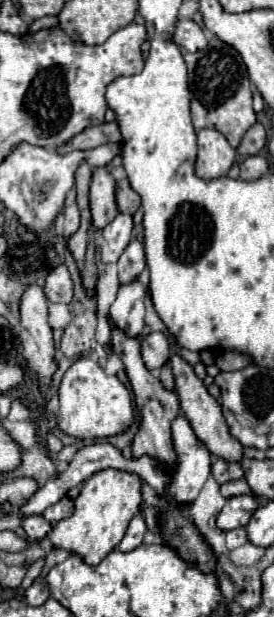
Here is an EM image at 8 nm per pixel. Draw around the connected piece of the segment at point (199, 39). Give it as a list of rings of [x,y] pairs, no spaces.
[[[177,21],[177,27],[173,31],[173,43],[177,43],[179,47],[185,47],[187,51],[199,51],[203,49],[209,39],[205,35],[205,31],[195,23],[195,21]]]

